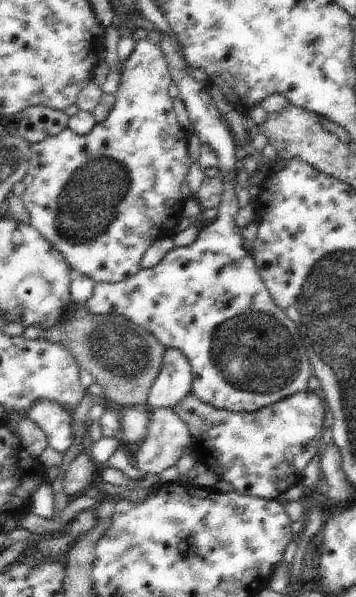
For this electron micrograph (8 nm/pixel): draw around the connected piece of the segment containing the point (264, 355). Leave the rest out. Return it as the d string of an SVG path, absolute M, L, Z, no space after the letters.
M161 35L157 45L161 53L165 55L173 83L179 87L177 99L181 99L187 109L191 133L199 137L201 145L211 147L213 153L217 155L217 169L223 181L223 189L221 189L221 197L217 205L217 217L213 221L207 221L201 227L197 239L189 247L173 247L171 251L163 255L163 259L155 267L139 269L133 277L123 279L119 283L95 283L91 297L83 305L93 315L127 317L133 323L137 323L139 327L147 329L151 335L155 335L155 339L159 339L159 343L165 349L183 351L191 365L191 373L193 373L191 395L195 395L203 403L215 409L221 409L221 411L255 413L299 391L307 391L307 381L309 377L313 377L311 361L307 357L305 343L301 335L297 333L295 323L285 315L285 311L281 311L281 307L277 307L265 283L261 281L255 261L249 253L249 245L241 237L241 229L235 223L235 215L241 209L237 205L237 195L235 195L235 187L237 187L235 183L237 169L233 167L237 163L235 159L237 143L233 139L235 135L227 127L227 121L223 121L223 117L217 113L209 89L201 83L195 83L193 77L189 75L191 73L189 65L185 63L177 41L169 35Z

